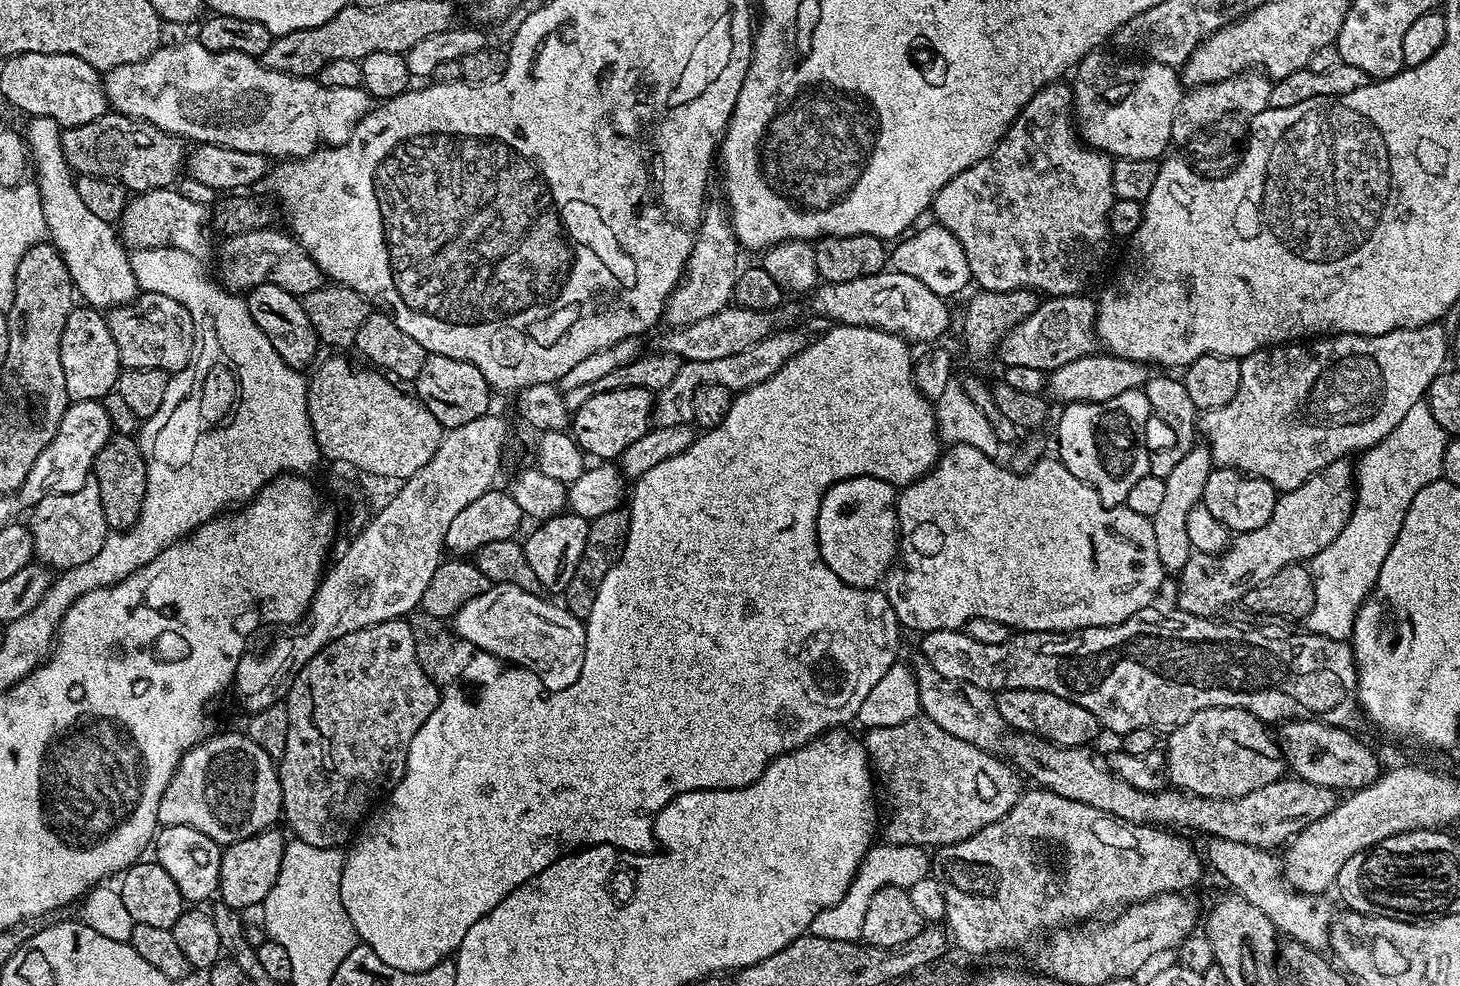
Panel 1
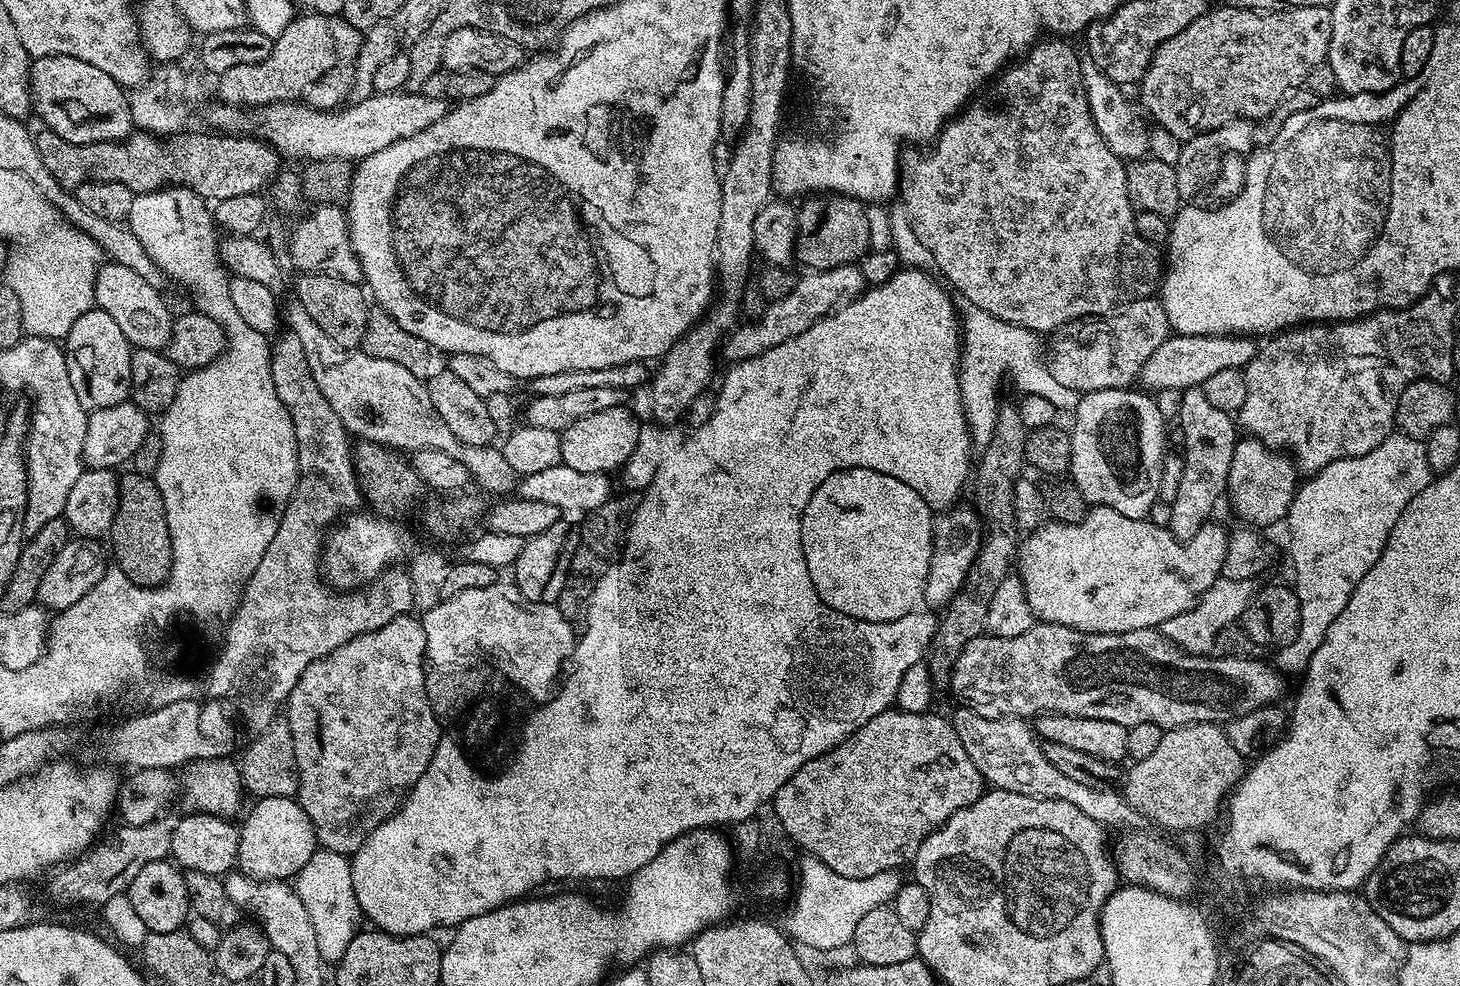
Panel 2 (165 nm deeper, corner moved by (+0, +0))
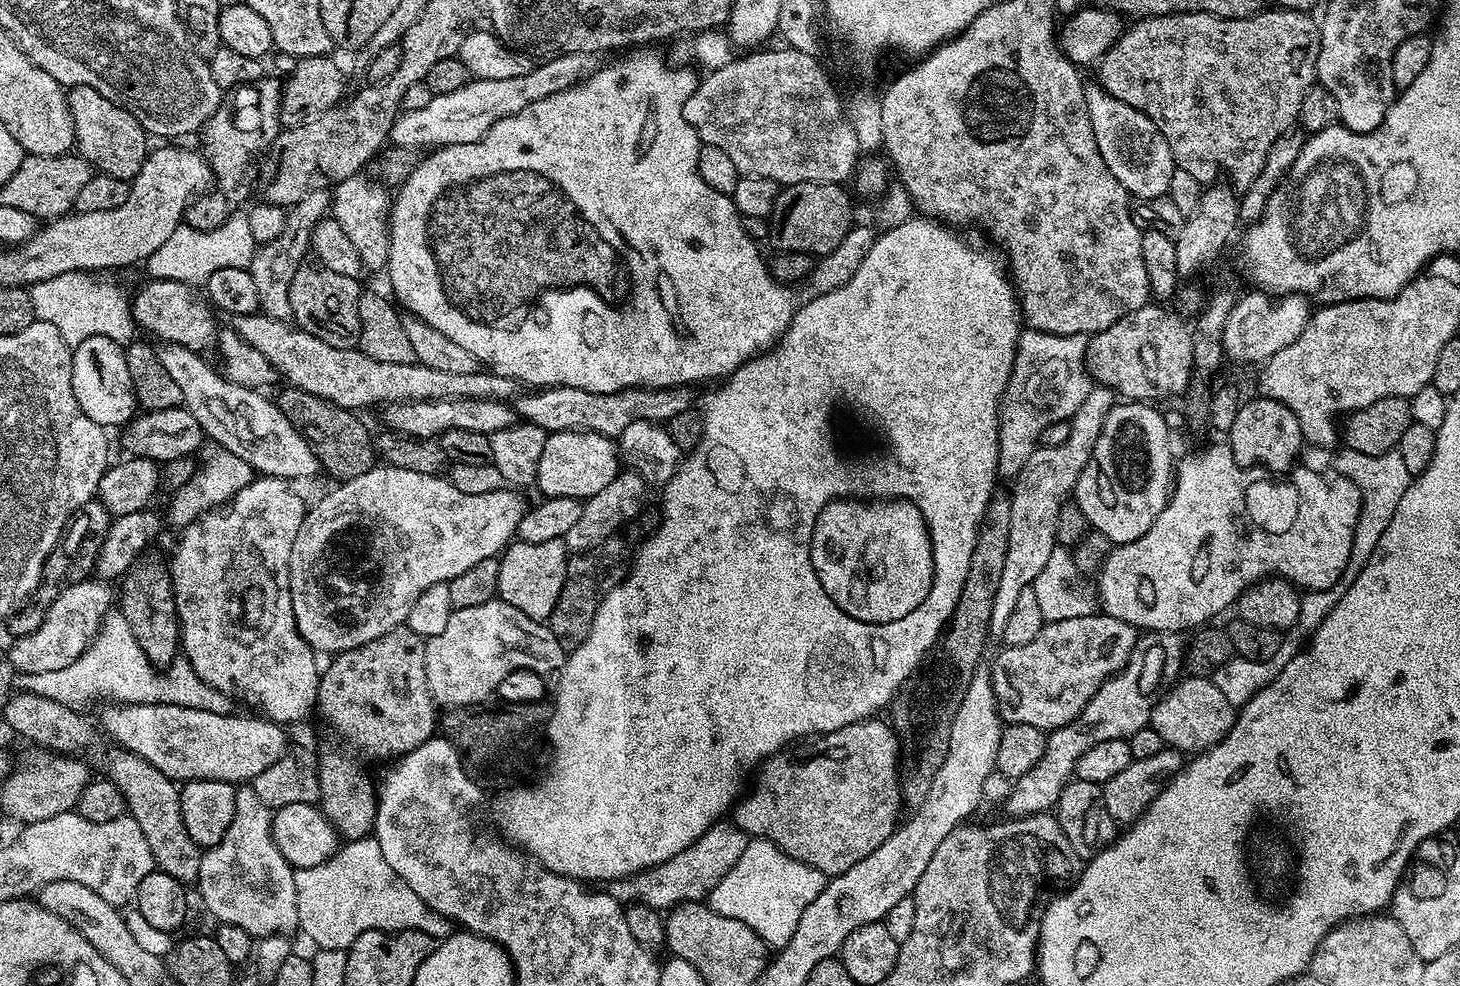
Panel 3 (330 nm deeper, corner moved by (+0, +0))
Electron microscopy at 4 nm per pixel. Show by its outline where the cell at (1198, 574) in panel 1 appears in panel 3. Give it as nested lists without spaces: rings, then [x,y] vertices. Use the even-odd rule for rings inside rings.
[[[1145,631],[1137,635],[1136,645],[1123,670],[1101,685],[1076,720],[1047,733],[1048,741],[1042,758],[1038,758],[1038,766],[1011,785],[1007,815],[1012,818],[1032,816],[1035,812],[1055,809],[1061,788],[1073,779],[1077,758],[1090,750],[1090,746],[1111,740],[1128,741],[1138,730],[1149,727],[1152,707],[1160,701],[1161,693],[1181,679],[1185,647],[1185,637],[1178,632]]]

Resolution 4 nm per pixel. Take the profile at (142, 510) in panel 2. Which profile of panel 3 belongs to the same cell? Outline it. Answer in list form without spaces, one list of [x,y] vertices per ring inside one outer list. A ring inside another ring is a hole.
[[[141,558],[124,573],[119,581],[118,587],[118,611],[124,618],[124,624],[130,626],[130,634],[142,646],[142,654],[151,662],[152,667],[157,670],[167,669],[173,660],[177,659],[180,647],[180,620],[176,617],[176,602],[172,598],[172,573],[167,563],[159,564],[156,560]]]

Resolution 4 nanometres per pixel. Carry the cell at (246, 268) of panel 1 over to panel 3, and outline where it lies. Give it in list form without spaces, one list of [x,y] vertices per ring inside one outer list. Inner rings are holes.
[[[367,175],[351,176],[339,181],[336,188],[336,211],[334,217],[342,226],[342,230],[361,255],[362,262],[369,273],[375,274],[389,267],[392,254],[392,230],[390,227],[390,209],[393,197],[383,183],[371,184]]]

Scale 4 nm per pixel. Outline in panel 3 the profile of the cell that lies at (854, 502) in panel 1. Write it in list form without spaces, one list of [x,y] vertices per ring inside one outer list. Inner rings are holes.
[[[856,498],[830,501],[814,522],[810,558],[816,581],[843,612],[867,624],[885,624],[910,614],[914,606],[922,606],[922,598],[930,594],[934,560],[928,527],[916,506],[899,498],[873,500],[876,500],[873,504],[864,504],[868,502]]]

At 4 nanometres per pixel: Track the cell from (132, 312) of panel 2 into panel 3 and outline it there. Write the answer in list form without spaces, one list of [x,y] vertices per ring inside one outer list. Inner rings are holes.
[[[181,344],[161,347],[159,354],[162,366],[166,366],[178,390],[182,390],[183,407],[198,418],[198,426],[213,445],[242,458],[259,475],[295,480],[319,474],[321,466],[317,456],[292,420],[282,414],[275,399],[267,400],[263,391],[230,382],[217,369],[216,373],[203,360],[203,355],[183,348]]]

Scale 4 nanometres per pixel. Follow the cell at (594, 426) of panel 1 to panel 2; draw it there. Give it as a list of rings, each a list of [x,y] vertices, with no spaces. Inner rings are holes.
[[[631,407],[611,408],[602,410],[599,414],[590,414],[590,418],[578,418],[574,426],[570,426],[565,432],[560,433],[560,445],[562,446],[561,464],[570,466],[570,470],[579,470],[582,474],[612,474],[612,471],[623,469],[624,464],[634,454],[634,446],[638,446],[638,434],[640,433],[641,421],[636,421],[636,416],[631,412]]]

